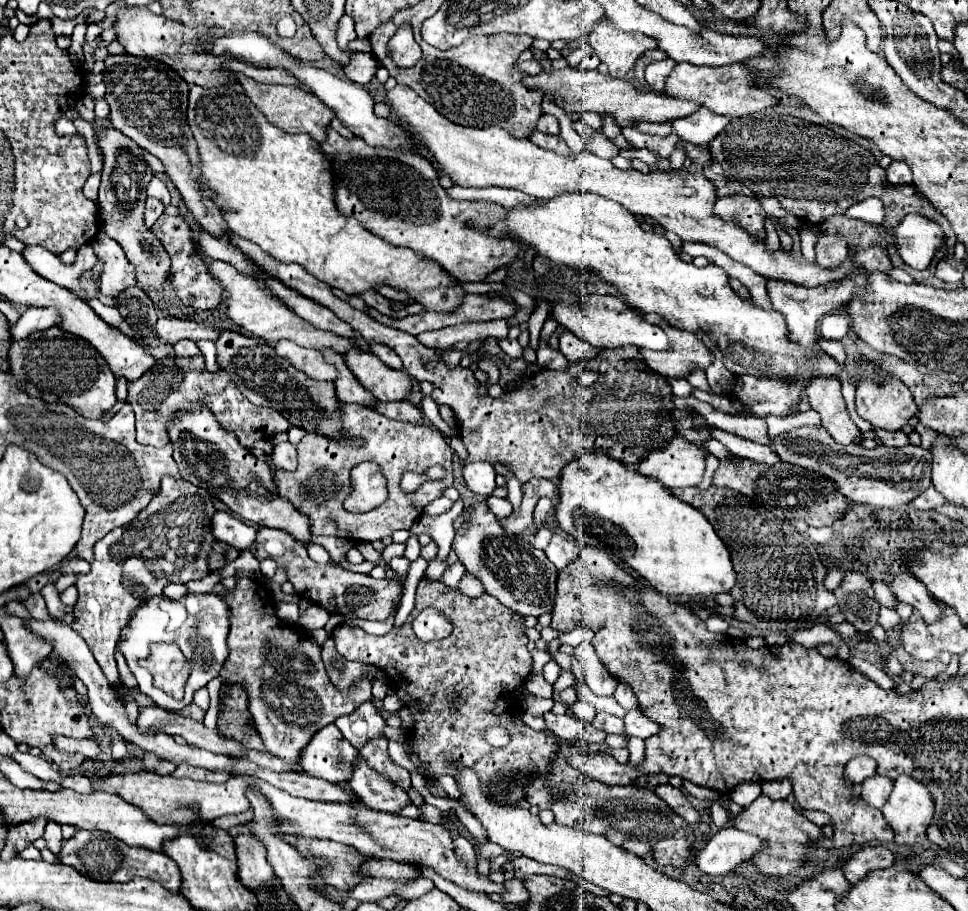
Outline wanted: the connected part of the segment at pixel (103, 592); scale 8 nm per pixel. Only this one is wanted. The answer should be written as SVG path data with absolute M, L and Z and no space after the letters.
M163 480L159 494L127 528L115 528L95 544L91 572L77 574L75 580L79 600L71 626L85 638L111 684L119 682L113 656L115 644L133 612L153 596L161 596L163 586L171 582L187 584L209 574L209 552L215 544L211 518L215 512L217 508L209 492L201 492L183 480Z

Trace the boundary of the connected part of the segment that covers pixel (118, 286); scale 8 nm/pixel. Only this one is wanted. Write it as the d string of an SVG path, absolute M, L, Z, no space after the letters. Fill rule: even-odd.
M105 234L95 236L91 242L99 260L105 262L101 276L101 294L117 298L117 294L135 284L135 266L125 258L121 246Z

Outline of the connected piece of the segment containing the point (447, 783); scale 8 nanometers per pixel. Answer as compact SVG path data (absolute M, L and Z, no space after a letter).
M449 775L441 776L437 778L437 781L442 784L442 787L447 793L448 797L458 799L459 790L453 777Z

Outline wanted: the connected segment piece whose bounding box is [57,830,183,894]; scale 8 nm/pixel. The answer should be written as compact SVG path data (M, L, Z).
M77 830L75 836L63 842L63 848L57 856L57 862L77 868L81 874L89 876L91 880L111 880L111 882L129 882L135 876L157 880L163 888L167 888L173 894L179 894L181 888L181 870L179 866L161 852L151 852L145 848L131 848L117 840L115 836L107 832L89 832L89 830Z

